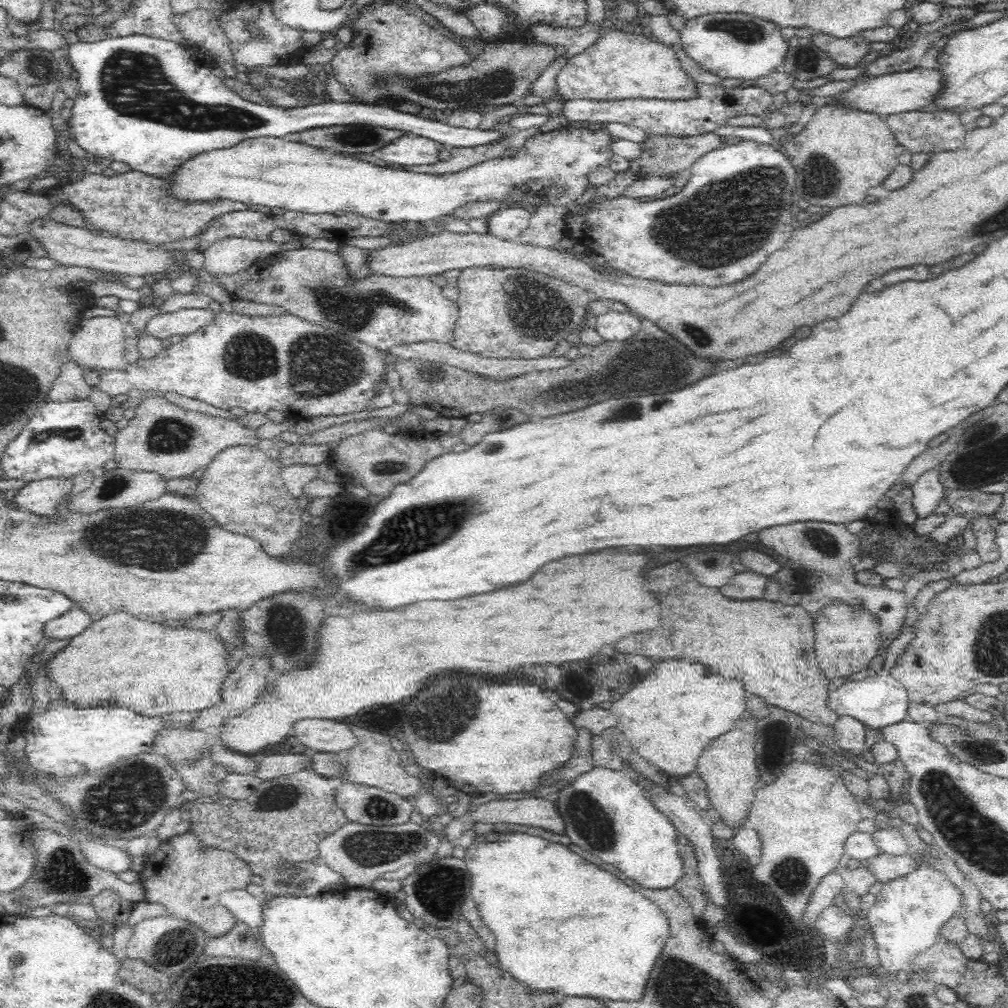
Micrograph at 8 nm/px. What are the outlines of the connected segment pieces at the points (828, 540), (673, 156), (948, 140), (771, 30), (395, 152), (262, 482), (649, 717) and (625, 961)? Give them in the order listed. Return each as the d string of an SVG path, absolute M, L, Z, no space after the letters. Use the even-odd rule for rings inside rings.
M794 522L790 525L769 527L758 533L758 541L768 546L775 553L792 560L801 578L816 574L820 580L817 584L800 590L799 605L808 613L814 625L826 605L844 603L858 611L864 611L876 617L881 642L890 643L899 638L903 632L902 624L908 614L907 596L904 591L889 590L885 587L864 586L856 582L856 572L850 564L852 558L860 554L861 539L846 530L840 524L824 522Z
M709 132L706 134L688 136L684 138L676 136L654 136L649 135L649 139L641 144L644 148L644 154L636 160L630 161L630 167L627 171L621 171L616 173L615 179L596 187L593 195L595 200L611 199L618 197L634 180L638 180L642 174L648 174L648 172L661 172L661 174L668 174L668 172L674 172L678 175L678 172L686 169L690 169L692 164L696 163L702 156L708 154L712 150L721 147L726 144L726 136L720 136L716 133Z
M931 109L890 114L885 117L893 136L899 142L899 150L917 153L942 153L954 151L964 144L966 130L959 115Z
M706 14L682 22L680 27L682 49L704 70L716 73L722 79L757 81L780 67L788 50L776 24L748 14Z
M406 132L375 151L374 158L378 158L375 161L380 164L398 164L398 166L431 165L439 162L438 153L442 146L448 148L431 138Z
M231 446L217 454L198 474L199 483L193 498L208 515L220 522L220 526L224 526L224 530L232 530L257 540L270 557L288 556L292 544L300 536L304 512L298 509L295 498L286 489L280 470L281 464L264 454L258 446Z
M660 662L634 688L613 702L609 711L618 718L617 727L633 749L650 764L658 766L666 776L676 780L697 768L701 752L708 743L732 726L746 710L749 696L739 678L716 678L704 664L692 662ZM676 696L700 698L676 698Z
M486 833L486 836L477 835L473 843L466 849L466 868L471 876L471 896L481 914L481 919L486 926L495 934L496 944L494 953L497 955L503 969L509 972L518 986L528 988L533 994L554 994L561 999L568 997L596 998L604 1001L622 1001L624 1003L636 1002L644 996L644 989L650 980L650 974L654 968L656 959L660 956L667 938L669 937L669 924L667 916L656 906L655 902L648 900L638 889L632 886L629 881L619 875L613 869L602 870L602 866L594 866L564 848L562 844L548 842L538 836L530 834L513 833Z

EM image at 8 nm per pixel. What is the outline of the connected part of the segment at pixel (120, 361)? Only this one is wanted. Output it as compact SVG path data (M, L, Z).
M97 316L82 319L79 328L68 342L66 355L84 372L88 370L124 370L129 363L124 359L124 323L117 316Z

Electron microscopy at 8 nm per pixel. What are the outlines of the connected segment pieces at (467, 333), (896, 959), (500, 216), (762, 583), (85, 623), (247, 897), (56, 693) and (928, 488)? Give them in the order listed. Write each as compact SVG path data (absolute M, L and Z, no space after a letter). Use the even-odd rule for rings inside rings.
M472 266L461 271L455 280L459 297L454 302L460 307L460 312L453 328L451 345L486 358L533 359L548 356L558 342L542 340L564 340L582 322L587 306L572 285L522 267L490 269Z
M922 865L910 874L888 881L876 895L876 902L863 917L867 919L871 937L877 949L880 975L892 978L899 971L910 973L912 954L932 946L940 926L958 911L960 891L944 875Z
M524 207L501 208L486 218L488 233L504 240L517 241L528 228L532 211Z
M746 570L744 574L737 574L728 584L720 587L720 593L729 599L760 599L769 581L762 574Z
M72 605L72 608L62 616L48 621L44 626L43 636L54 640L74 638L81 634L92 622L88 613L76 605Z
M245 888L223 892L219 899L237 922L243 922L252 929L264 924L262 898L253 896Z
M57 688L51 693L44 710L21 715L9 729L11 734L26 738L24 761L32 772L68 777L70 774L110 766L118 758L150 752L156 735L165 725L166 720L162 720L162 717L144 718L114 704L96 708L76 706Z
M938 466L922 473L913 486L912 505L916 515L924 519L938 507L946 489L939 479Z

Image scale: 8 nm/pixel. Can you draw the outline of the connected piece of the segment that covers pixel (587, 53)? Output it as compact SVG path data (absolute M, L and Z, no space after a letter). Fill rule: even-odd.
M620 30L600 35L595 44L592 44L581 54L576 54L568 64L564 64L556 76L557 93L565 101L574 99L588 100L626 100L626 99L656 99L656 100L688 100L696 98L698 83L690 78L676 52L664 44L653 40L647 33L636 35Z

